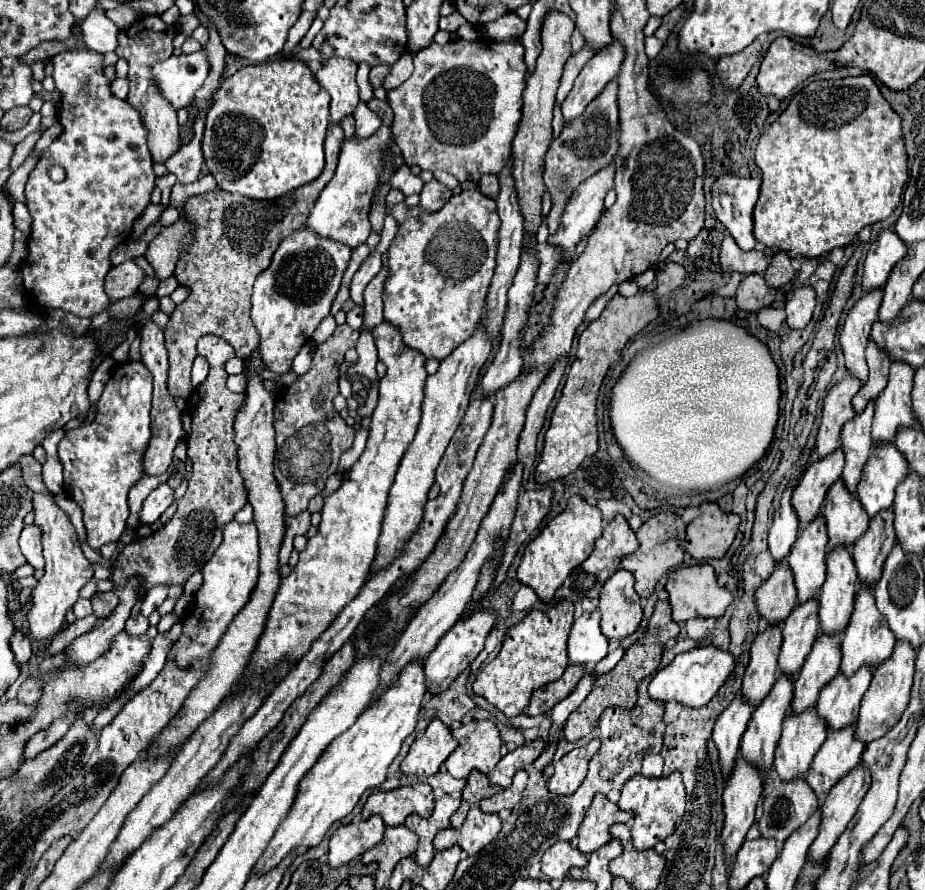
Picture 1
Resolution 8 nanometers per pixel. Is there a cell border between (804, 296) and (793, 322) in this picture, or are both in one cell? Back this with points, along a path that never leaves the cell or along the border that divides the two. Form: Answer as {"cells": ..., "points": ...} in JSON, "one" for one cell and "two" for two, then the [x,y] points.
{"cells":"one","points":[[802,312]]}

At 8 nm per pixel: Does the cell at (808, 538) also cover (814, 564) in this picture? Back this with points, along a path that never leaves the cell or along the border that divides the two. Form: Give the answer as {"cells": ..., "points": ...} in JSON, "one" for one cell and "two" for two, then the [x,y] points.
{"cells":"one","points":[[811,551]]}

